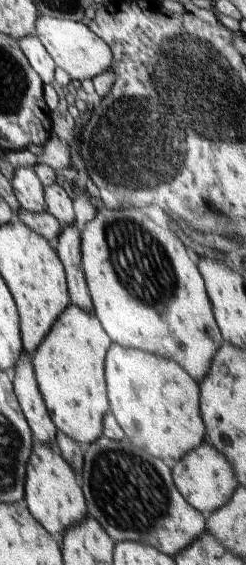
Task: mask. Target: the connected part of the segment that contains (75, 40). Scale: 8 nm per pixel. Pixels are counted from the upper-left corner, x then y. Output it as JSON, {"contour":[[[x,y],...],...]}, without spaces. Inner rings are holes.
{"contour":[[[39,16],[36,21],[35,35],[50,53],[50,57],[57,67],[68,73],[72,80],[92,80],[103,74],[111,67],[113,54],[108,43],[96,36],[96,33],[87,27],[87,21],[76,22],[71,20],[60,20],[47,16]]]}

